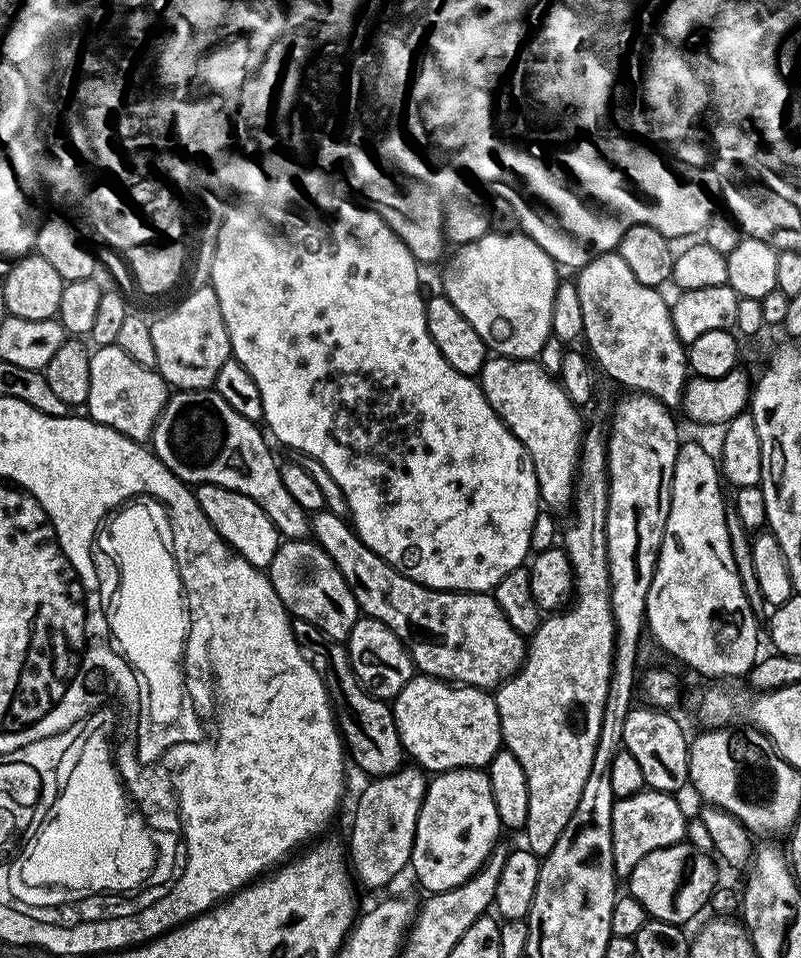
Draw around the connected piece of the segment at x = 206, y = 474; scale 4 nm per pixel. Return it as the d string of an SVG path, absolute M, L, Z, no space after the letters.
M176 390L169 395L166 406L158 418L158 422L152 431L150 441L151 451L155 459L163 462L177 478L183 480L189 486L197 484L217 484L226 486L238 494L246 494L274 522L274 526L280 532L284 540L302 540L310 532L310 516L305 512L298 502L294 502L294 497L282 486L278 460L272 457L272 452L268 449L268 444L264 441L265 433L259 432L257 425L251 420L242 418L238 410L234 410L227 404L226 398L222 398L215 390Z

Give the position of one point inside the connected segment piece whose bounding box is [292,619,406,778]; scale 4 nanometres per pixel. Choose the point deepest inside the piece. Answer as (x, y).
(367, 727)

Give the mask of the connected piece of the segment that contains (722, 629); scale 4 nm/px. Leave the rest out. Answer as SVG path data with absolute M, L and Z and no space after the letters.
M683 441L678 450L672 479L670 514L666 518L664 541L656 563L654 582L648 595L646 628L672 656L689 664L700 676L713 676L716 682L732 682L735 676L747 677L758 659L756 643L762 636L756 633L757 613L753 612L742 590L738 570L735 568L728 537L724 505L726 497L720 493L722 477L718 460L698 442Z

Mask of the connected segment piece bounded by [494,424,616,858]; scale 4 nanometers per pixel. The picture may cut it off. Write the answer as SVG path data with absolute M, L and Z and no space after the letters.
M590 424L581 435L574 507L571 509L572 525L562 532L562 547L572 561L574 600L577 604L572 612L556 610L541 619L536 633L527 637L524 663L494 692L500 719L500 739L506 751L522 762L522 770L526 770L526 787L530 789L530 811L526 813L522 835L528 839L528 851L541 858L554 850L558 838L562 838L562 830L566 830L566 822L570 822L570 818L574 818L574 810L578 810L578 798L582 798L582 786L586 786L586 778L590 778L590 766L594 766L594 750L602 730L602 710L606 706L606 690L612 677L612 655L616 649L616 625L612 623L612 603L608 597L608 555L604 533L607 509L607 435L604 426Z

